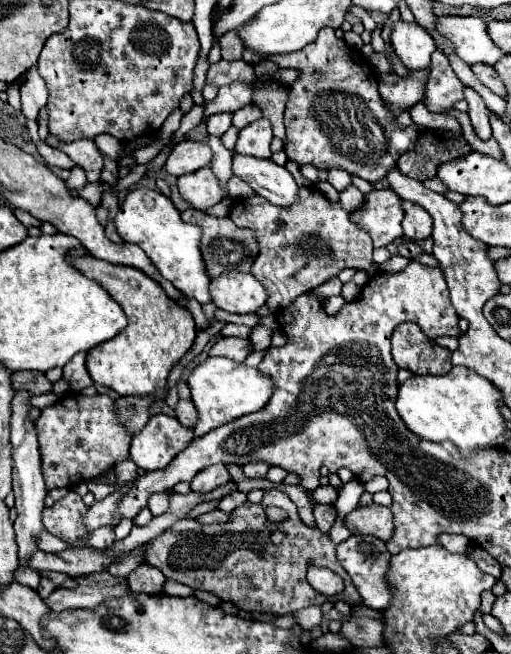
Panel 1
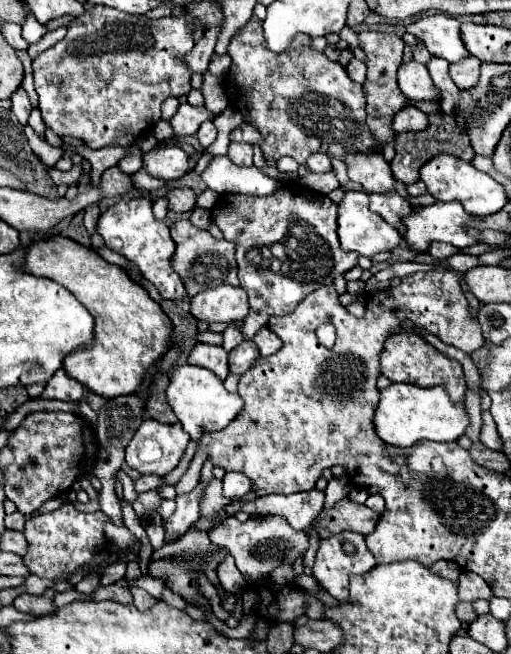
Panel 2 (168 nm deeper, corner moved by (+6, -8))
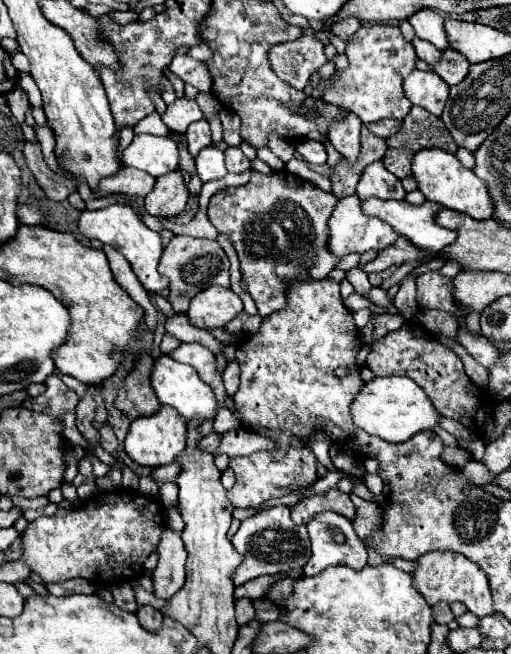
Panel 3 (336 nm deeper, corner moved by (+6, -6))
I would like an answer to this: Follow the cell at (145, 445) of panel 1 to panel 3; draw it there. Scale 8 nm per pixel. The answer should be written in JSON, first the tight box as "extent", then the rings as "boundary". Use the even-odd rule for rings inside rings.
{"extent":[124,405,186,467],"boundary":[[[162,405],[156,415],[144,415],[142,419],[132,421],[124,447],[128,455],[140,465],[148,467],[168,465],[176,459],[176,455],[180,455],[186,449],[186,421],[182,421],[182,415],[178,411],[170,409],[168,405]]]}

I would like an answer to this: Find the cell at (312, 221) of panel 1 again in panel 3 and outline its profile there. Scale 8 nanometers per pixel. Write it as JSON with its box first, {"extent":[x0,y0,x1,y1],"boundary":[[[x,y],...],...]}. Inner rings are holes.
{"extent":[208,169,338,317],"boundary":[[[284,169],[270,175],[252,171],[246,185],[226,187],[212,195],[208,217],[220,233],[230,237],[240,257],[242,279],[248,283],[248,293],[260,317],[286,305],[286,285],[290,281],[324,279],[334,269],[338,257],[326,247],[328,219],[334,207],[336,199],[330,193]]]}

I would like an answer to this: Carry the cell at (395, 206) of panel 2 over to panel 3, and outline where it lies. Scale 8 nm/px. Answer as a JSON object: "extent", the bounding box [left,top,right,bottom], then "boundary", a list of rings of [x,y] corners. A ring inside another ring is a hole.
{"extent":[356,161,406,201],"boundary":[[[374,161],[364,169],[360,183],[356,187],[356,195],[360,195],[360,199],[378,197],[378,199],[402,201],[406,191],[398,177],[394,177],[390,171],[386,171],[380,161]]]}

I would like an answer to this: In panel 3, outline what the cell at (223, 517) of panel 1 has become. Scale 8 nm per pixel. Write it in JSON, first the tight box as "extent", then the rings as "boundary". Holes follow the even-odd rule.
{"extent":[234,505,310,585],"boundary":[[[276,505],[242,521],[238,529],[238,553],[242,553],[244,561],[234,569],[234,585],[242,585],[260,575],[286,573],[290,569],[304,567],[310,559],[308,531],[304,525],[292,525],[290,509],[286,505]]]}

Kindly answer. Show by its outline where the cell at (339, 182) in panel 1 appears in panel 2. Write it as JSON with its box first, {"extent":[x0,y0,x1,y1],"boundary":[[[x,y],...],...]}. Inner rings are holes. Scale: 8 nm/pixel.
{"extent":[306,153,332,173],"boundary":[[[314,153],[314,157],[310,157],[306,165],[310,167],[312,173],[328,173],[328,171],[332,171],[330,157],[326,157],[326,155],[322,155],[322,153]]]}

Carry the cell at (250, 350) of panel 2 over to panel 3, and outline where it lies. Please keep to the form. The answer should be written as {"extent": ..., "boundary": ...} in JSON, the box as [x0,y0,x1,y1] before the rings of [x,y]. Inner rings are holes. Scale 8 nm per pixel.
{"extent":[222,361,240,397],"boundary":[[[232,361],[224,373],[222,373],[222,381],[224,381],[224,389],[226,389],[226,397],[232,397],[238,391],[238,377],[240,377],[240,367],[238,361]]]}

